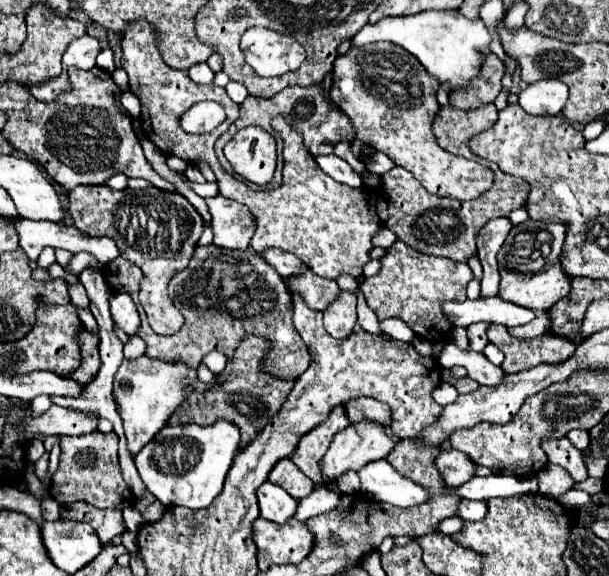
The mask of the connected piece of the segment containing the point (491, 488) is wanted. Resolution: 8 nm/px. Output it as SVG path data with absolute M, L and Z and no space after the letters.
M489 475L473 477L461 487L451 489L465 499L491 499L491 497L511 497L523 493L537 493L535 477L511 477L511 475Z

